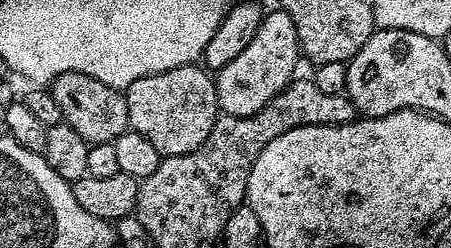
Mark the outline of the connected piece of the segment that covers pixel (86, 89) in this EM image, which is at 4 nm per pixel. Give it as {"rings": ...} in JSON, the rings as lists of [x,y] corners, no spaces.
{"rings":[[[76,71],[62,72],[52,80],[48,90],[64,122],[76,129],[76,133],[80,133],[87,144],[109,143],[130,127],[125,94],[117,87],[104,85],[104,81],[96,81],[96,77]]]}

